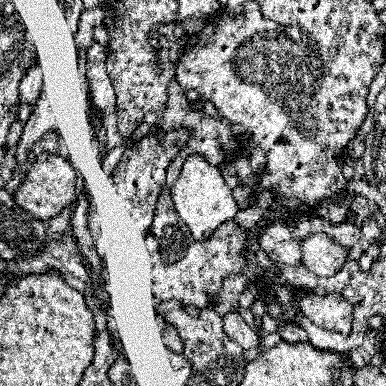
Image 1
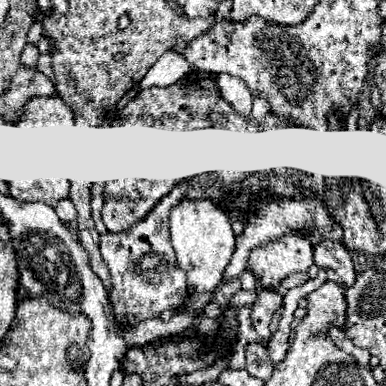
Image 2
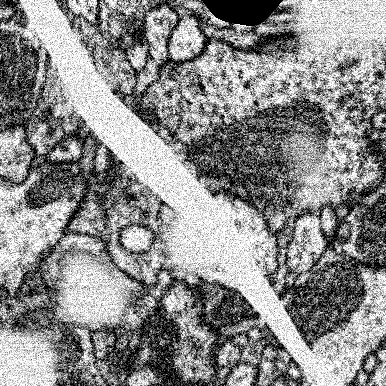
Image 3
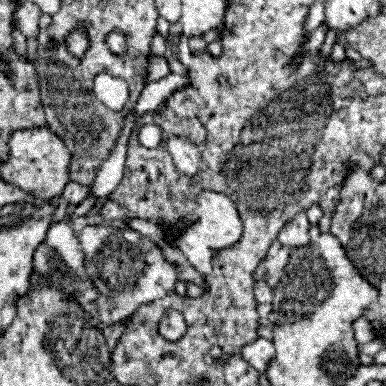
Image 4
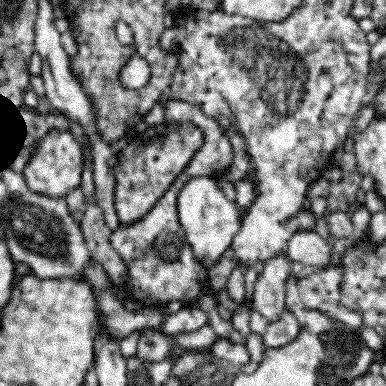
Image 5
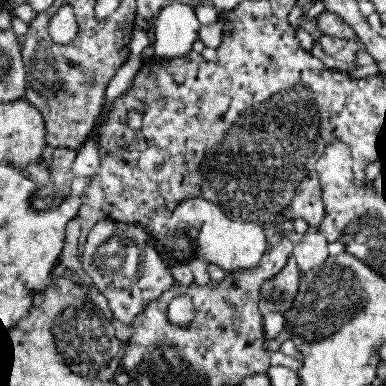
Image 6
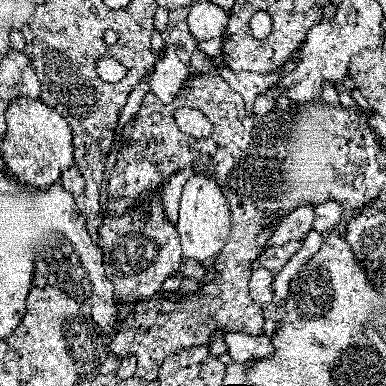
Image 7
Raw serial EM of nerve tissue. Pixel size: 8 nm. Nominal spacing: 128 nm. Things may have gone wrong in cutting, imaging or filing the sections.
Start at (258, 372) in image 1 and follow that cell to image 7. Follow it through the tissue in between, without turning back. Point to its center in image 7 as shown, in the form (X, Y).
(328, 364)

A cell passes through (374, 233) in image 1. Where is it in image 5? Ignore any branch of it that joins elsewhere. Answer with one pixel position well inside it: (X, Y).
(340, 225)

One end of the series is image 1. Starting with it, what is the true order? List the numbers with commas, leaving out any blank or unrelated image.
1, 5, 2, 7, 4, 6, 3

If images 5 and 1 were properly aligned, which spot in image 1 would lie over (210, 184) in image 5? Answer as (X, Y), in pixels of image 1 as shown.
(209, 177)

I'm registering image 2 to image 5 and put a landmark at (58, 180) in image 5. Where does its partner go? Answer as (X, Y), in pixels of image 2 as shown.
(49, 195)

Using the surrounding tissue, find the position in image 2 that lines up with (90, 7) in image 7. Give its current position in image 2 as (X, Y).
(104, 0)

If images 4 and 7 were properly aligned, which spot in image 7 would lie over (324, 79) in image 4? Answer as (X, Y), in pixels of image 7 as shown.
(323, 103)

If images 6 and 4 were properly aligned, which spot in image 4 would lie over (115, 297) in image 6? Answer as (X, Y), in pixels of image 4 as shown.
(102, 309)

